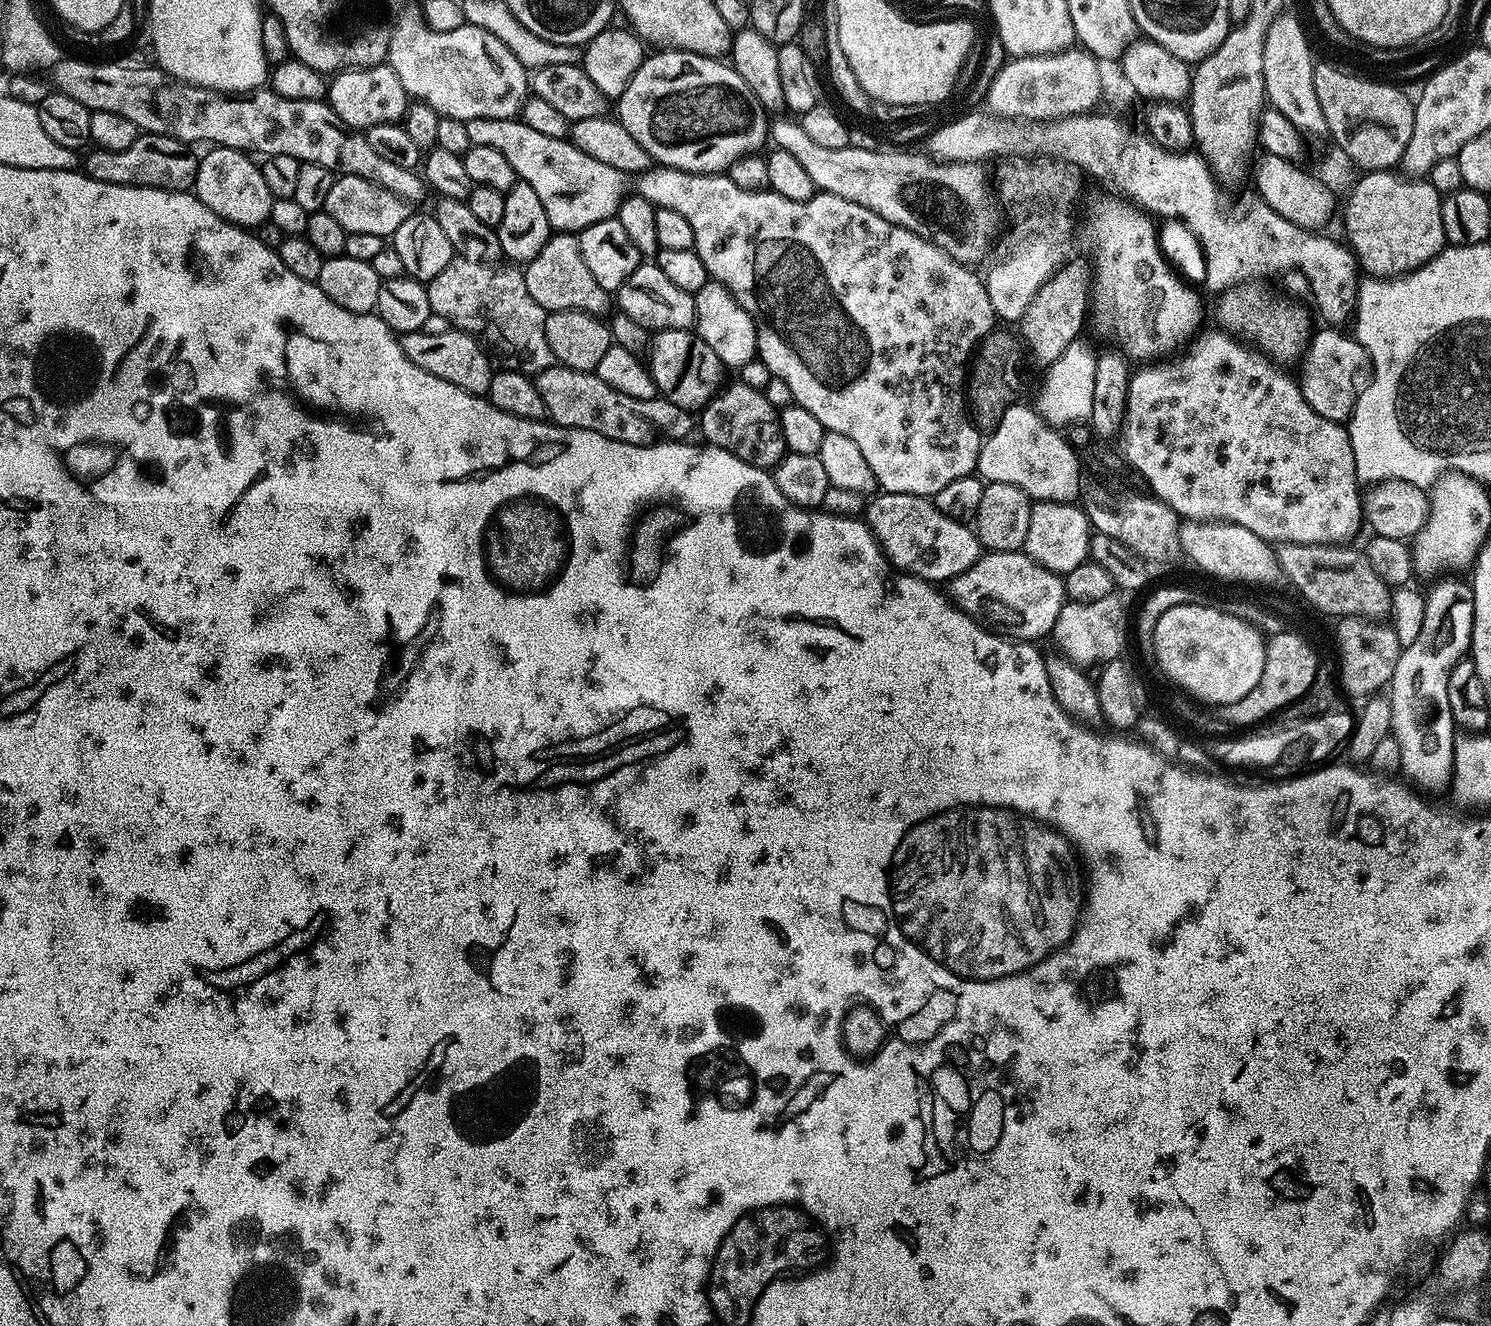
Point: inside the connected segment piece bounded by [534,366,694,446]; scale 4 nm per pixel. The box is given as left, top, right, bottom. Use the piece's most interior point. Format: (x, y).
(574, 399)

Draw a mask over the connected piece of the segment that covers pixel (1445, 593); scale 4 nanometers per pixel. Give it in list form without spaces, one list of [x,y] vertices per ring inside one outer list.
[[[1446,578],[1432,589],[1427,589],[1424,598],[1424,617],[1422,630],[1403,645],[1396,657],[1396,665],[1392,668],[1390,681],[1390,699],[1392,702],[1392,735],[1398,742],[1400,751],[1400,772],[1413,780],[1421,793],[1440,792],[1452,782],[1452,763],[1456,753],[1458,729],[1450,714],[1450,674],[1460,660],[1469,655],[1472,647],[1472,615],[1474,614],[1474,598],[1472,585],[1460,581],[1460,578]]]

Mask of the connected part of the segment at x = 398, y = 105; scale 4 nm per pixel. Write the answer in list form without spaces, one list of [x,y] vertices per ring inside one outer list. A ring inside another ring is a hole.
[[[387,62],[373,68],[349,68],[331,77],[326,88],[331,115],[346,128],[367,130],[380,124],[399,125],[408,112],[410,97]]]

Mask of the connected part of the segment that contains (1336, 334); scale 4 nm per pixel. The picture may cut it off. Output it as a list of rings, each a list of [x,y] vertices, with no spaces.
[[[1324,326],[1321,329],[1320,333],[1317,331],[1311,337],[1302,362],[1304,382],[1301,381],[1301,391],[1308,405],[1318,414],[1322,414],[1322,418],[1347,422],[1352,419],[1357,400],[1368,385],[1372,374],[1372,360],[1367,350],[1351,335],[1343,336],[1340,333],[1343,331],[1332,326]]]

